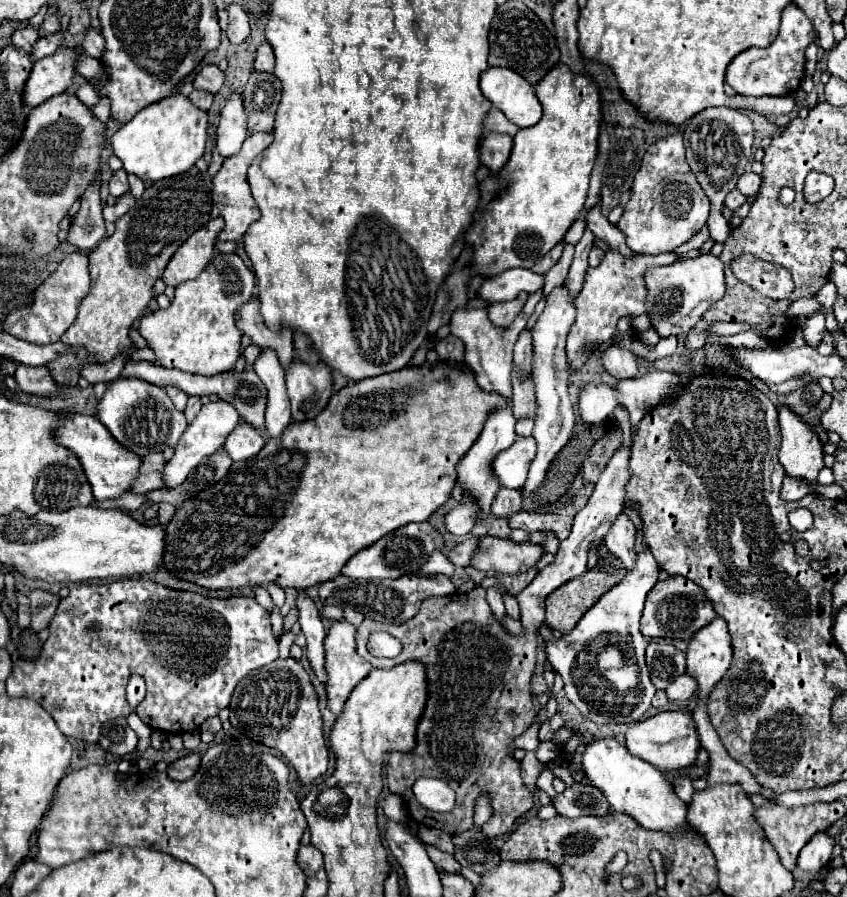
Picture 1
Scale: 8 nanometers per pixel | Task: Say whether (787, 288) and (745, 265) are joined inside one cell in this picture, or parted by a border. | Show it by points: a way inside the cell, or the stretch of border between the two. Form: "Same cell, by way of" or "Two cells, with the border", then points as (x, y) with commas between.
Same cell, by way of (778, 293), (759, 286), (755, 276)

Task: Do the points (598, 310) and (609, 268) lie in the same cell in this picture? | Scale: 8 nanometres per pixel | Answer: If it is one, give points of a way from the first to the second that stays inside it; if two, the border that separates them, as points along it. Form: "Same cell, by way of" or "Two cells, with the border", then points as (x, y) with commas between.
Same cell, by way of (603, 289)

